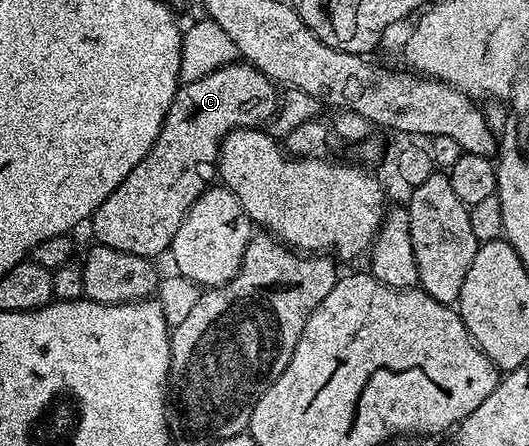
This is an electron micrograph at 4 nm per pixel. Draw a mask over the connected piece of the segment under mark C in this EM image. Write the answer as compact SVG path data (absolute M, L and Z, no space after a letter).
M244 60L230 62L228 66L220 66L199 80L178 85L177 94L171 100L171 108L151 152L147 152L147 156L135 164L127 180L123 180L123 184L119 184L119 188L115 188L115 192L111 192L111 196L107 196L107 200L103 200L103 204L99 204L94 212L91 219L93 234L97 237L94 239L107 248L150 260L156 259L156 254L164 250L166 253L172 247L175 232L179 232L179 224L183 224L183 216L191 204L195 204L198 196L208 190L218 177L217 155L221 153L221 142L232 130L264 127L279 109L277 90L278 87L266 74Z

